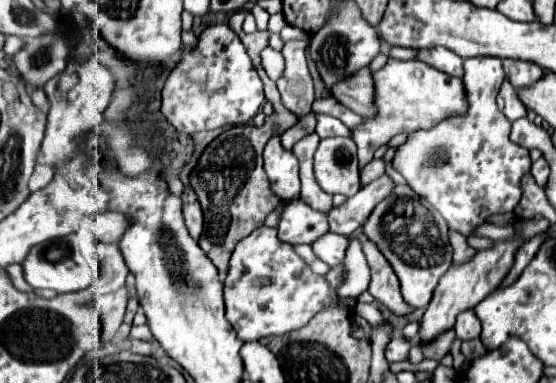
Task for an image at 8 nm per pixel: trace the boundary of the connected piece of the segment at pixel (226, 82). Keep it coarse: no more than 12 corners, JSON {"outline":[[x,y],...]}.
{"outline":[[227,23],[165,81],[161,111],[191,135],[245,125],[263,83]]}

